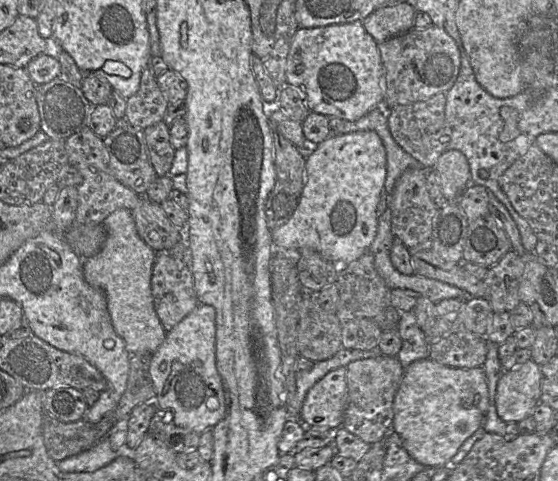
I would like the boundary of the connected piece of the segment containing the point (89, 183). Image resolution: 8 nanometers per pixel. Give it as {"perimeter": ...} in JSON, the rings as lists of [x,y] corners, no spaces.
{"perimeter":[[[85,126],[65,140],[65,150],[69,165],[76,168],[82,175],[83,181],[77,186],[78,207],[75,222],[85,225],[102,224],[104,220],[117,209],[132,211],[145,196],[140,196],[132,189],[122,184],[112,173],[109,154],[103,143],[103,138]]]}

